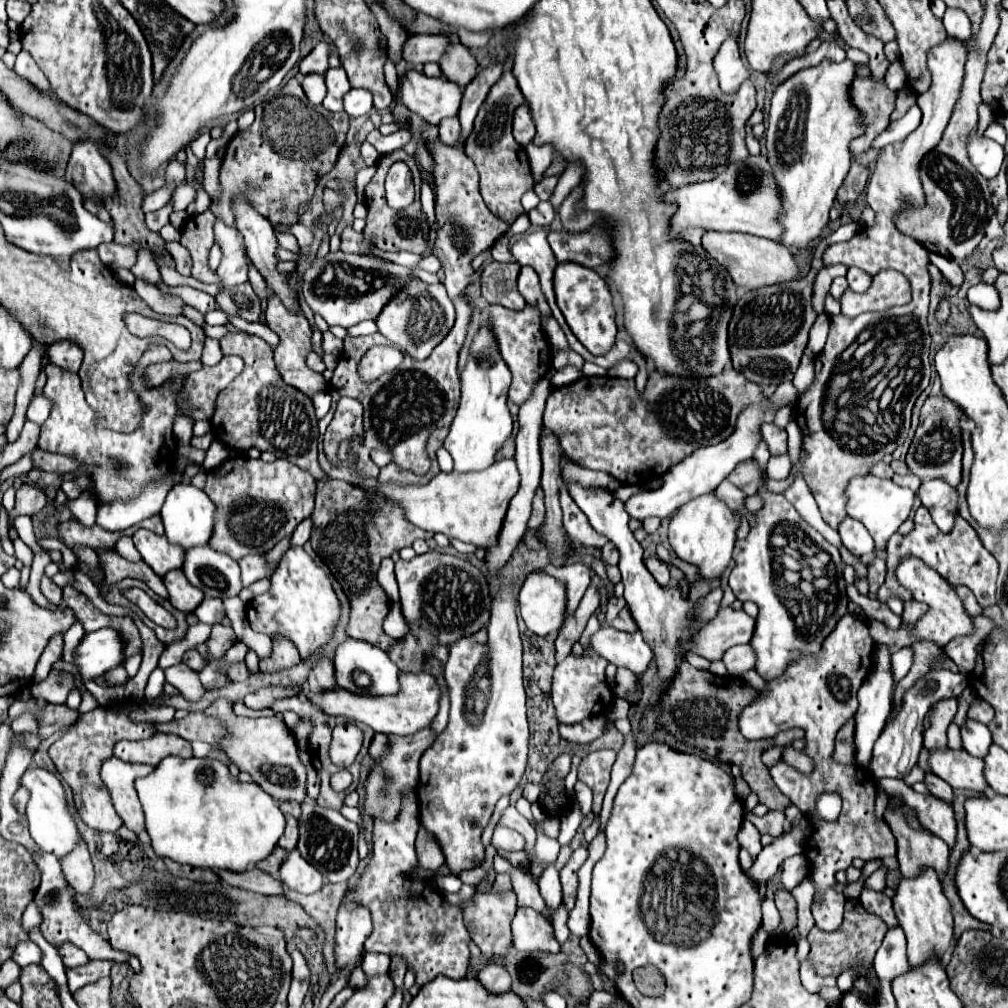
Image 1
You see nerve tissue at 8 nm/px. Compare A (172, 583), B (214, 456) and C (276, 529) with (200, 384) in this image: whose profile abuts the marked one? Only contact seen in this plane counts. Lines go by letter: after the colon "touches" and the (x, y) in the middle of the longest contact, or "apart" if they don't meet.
A: apart
B: apart
C: apart

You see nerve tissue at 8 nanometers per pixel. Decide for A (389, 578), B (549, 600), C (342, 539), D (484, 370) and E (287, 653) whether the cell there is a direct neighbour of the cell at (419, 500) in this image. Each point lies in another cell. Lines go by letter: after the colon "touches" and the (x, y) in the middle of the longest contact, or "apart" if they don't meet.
A: apart
B: apart
C: touches (390, 499)
D: touches (473, 471)
E: apart

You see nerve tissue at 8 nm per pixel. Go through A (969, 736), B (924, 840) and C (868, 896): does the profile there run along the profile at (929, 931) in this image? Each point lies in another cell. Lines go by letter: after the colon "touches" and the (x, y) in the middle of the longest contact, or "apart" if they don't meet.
A: apart
B: touches (924, 871)
C: touches (894, 912)

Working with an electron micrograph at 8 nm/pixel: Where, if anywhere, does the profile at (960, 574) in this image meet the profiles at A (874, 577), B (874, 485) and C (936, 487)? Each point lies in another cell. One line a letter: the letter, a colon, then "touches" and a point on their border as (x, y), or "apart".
A: touches (885, 576)
B: touches (889, 539)
C: touches (936, 524)

